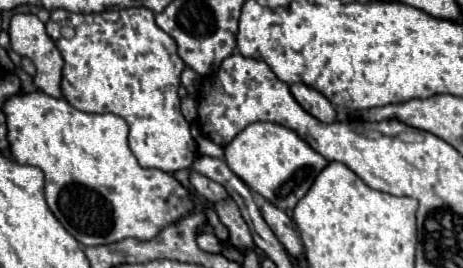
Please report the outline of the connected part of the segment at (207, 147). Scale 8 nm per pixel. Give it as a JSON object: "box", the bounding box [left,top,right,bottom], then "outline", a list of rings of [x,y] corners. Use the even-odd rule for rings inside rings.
{"box":[197,136,223,158],"outline":[[[199,136],[199,138],[197,138],[197,146],[199,146],[199,152],[201,152],[201,154],[205,154],[205,156],[223,158],[223,148],[221,148],[221,146],[217,146],[215,142],[211,142],[209,138]]]}

